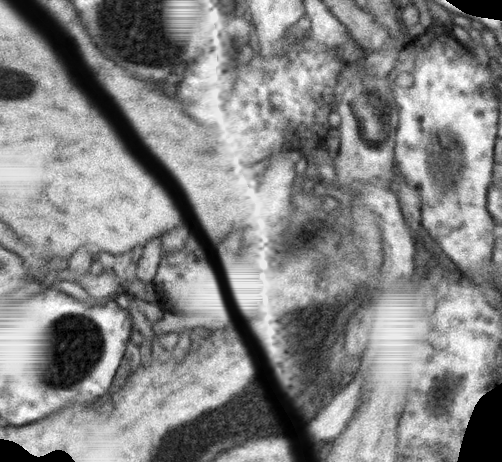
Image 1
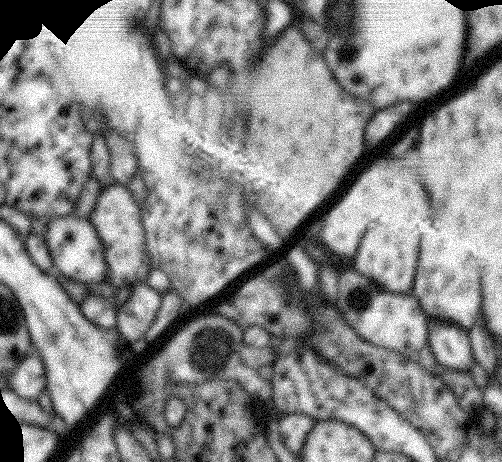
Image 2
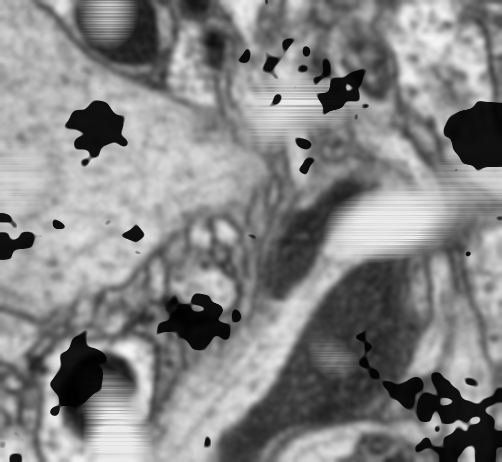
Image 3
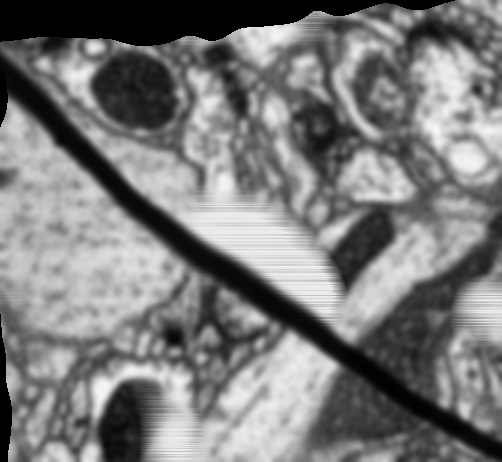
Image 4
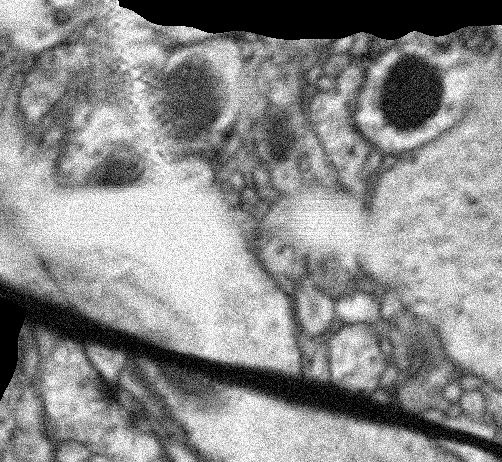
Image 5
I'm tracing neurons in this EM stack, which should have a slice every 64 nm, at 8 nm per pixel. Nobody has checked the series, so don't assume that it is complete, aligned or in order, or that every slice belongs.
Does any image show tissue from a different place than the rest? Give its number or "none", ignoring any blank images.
2

